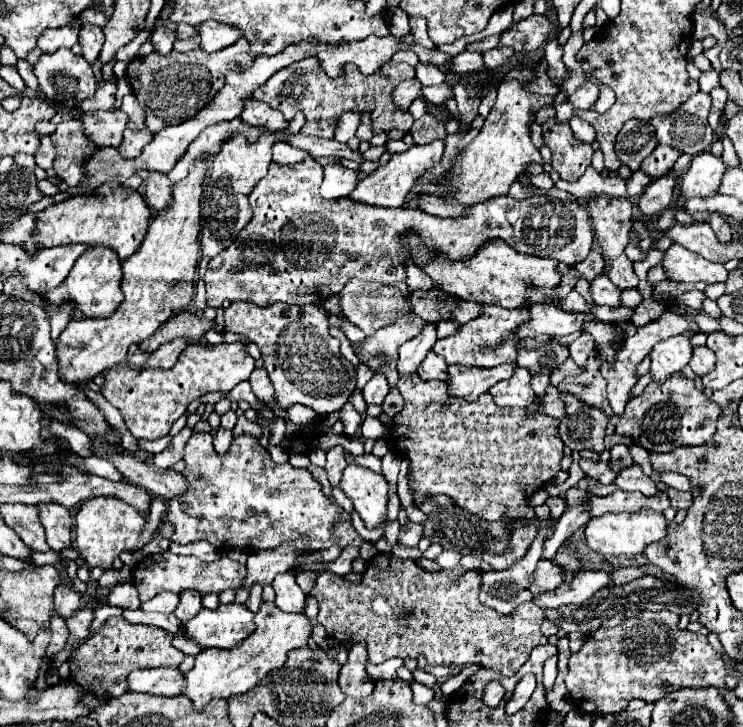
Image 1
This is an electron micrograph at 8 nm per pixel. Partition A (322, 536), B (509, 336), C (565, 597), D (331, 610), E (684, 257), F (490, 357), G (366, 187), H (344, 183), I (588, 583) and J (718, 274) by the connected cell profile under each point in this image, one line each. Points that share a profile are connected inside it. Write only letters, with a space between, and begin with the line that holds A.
A
B F
C I
D
E J
G
H

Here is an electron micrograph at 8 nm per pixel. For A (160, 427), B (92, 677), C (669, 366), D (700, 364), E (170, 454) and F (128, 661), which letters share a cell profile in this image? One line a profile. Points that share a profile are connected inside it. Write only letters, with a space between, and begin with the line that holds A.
A
B F
C
D
E

